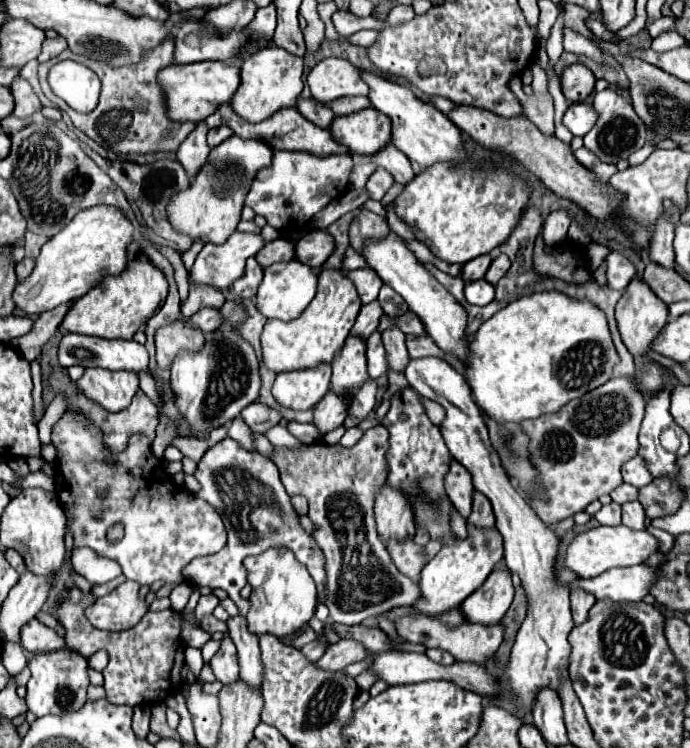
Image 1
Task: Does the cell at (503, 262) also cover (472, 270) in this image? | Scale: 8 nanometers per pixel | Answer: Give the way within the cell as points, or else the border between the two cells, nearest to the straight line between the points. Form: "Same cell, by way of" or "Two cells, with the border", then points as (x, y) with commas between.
Two cells, with the border (484, 279), (485, 274), (487, 273), (489, 266), (491, 265), (491, 262), (494, 260), (493, 254)

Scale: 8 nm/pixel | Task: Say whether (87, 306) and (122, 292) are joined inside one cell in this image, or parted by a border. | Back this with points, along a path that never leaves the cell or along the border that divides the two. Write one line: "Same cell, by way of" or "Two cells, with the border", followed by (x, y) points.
Same cell, by way of (106, 302)

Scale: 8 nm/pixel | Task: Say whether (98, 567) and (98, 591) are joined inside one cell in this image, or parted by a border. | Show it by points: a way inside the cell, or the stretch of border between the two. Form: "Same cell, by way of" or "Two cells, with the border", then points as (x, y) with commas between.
Two cells, with the border (93, 585), (106, 584), (108, 582), (111, 582), (112, 580), (115, 580), (116, 578), (119, 578), (122, 574)

